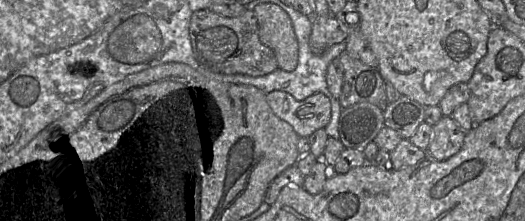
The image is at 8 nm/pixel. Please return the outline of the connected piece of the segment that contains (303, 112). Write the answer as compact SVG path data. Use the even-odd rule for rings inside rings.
M276 90L266 93L266 98L272 111L289 123L302 138L307 138L316 130L324 128L330 121L331 103L329 98L321 92L312 94L303 100L297 100L288 92Z

